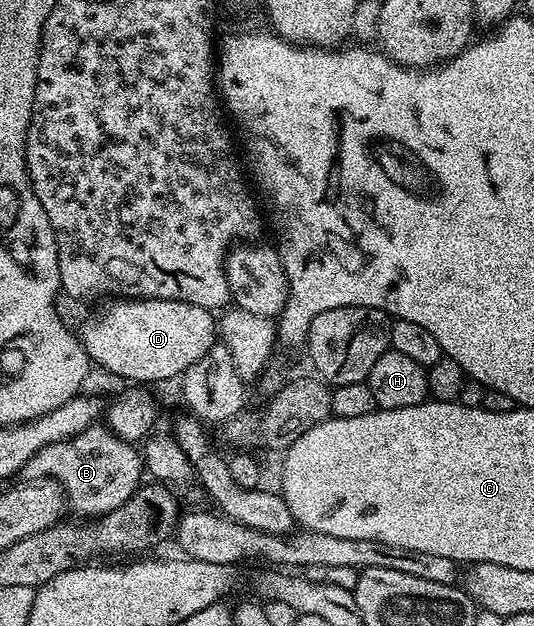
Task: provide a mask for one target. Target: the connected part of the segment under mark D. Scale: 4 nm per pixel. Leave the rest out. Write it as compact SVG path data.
M120 299L110 303L99 317L90 317L86 326L80 329L80 340L90 356L91 362L110 373L127 377L130 383L150 383L146 381L166 381L169 377L181 378L196 359L200 359L216 343L216 317L196 303L183 301L144 301L141 299Z

